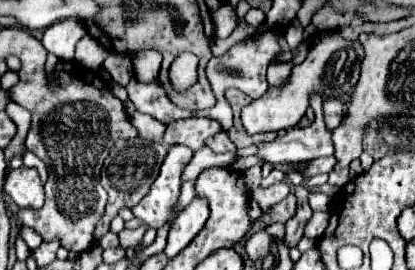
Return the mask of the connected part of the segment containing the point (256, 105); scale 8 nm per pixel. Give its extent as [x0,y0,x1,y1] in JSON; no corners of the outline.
[241,30,365,134]

